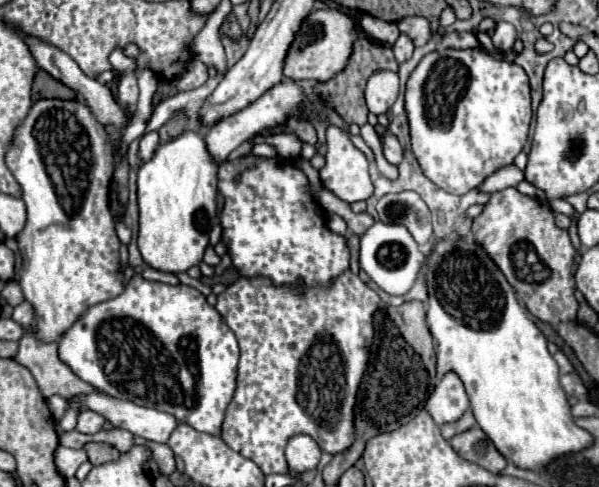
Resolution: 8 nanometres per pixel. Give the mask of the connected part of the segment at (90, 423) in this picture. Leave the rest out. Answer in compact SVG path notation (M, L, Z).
M83 410L83 414L79 414L79 422L77 422L77 432L81 434L96 434L102 430L105 419L99 414L91 414L91 410Z

